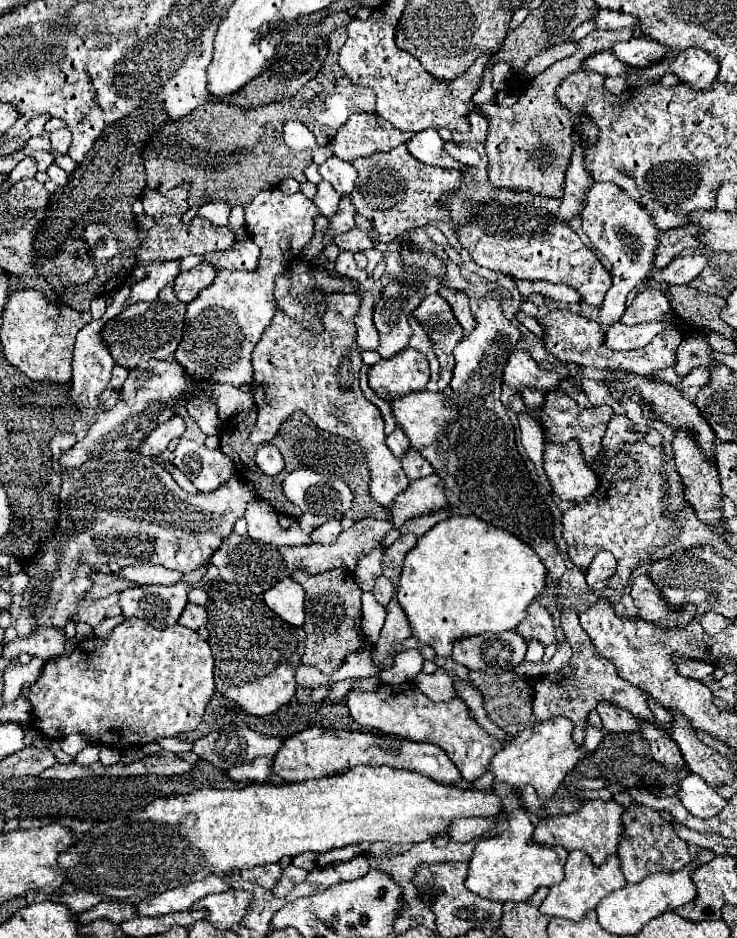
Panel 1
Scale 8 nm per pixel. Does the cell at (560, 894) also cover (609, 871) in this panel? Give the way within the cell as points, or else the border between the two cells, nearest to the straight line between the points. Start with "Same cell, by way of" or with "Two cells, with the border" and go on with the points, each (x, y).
Same cell, by way of (574, 897)

